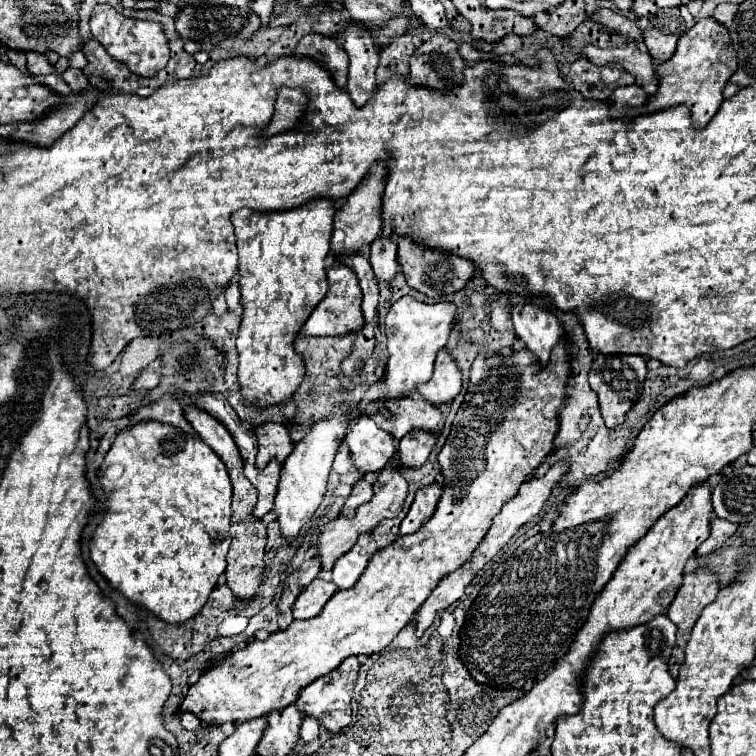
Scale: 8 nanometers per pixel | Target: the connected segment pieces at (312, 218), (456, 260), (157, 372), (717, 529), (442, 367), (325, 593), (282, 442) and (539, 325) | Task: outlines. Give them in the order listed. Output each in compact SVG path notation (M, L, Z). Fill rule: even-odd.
M315 198L291 210L259 212L251 208L241 208L231 214L239 248L239 286L243 300L243 320L237 338L239 382L243 398L247 398L247 402L251 402L253 406L273 406L287 402L303 380L303 358L295 352L293 340L297 338L301 326L311 316L315 306L327 294L325 258L331 250L335 212L335 200Z
M409 236L397 238L397 258L399 258L399 266L401 266L401 272L405 274L407 284L411 288L427 294L429 298L441 298L441 296L461 290L469 282L469 278L473 276L473 270L475 270L475 264L471 260L449 254L449 252L431 250L419 242L413 242Z
M153 360L147 368L141 370L139 378L133 382L131 390L151 390L159 384L159 378L161 378L161 360Z
M713 518L711 520L711 534L709 538L699 546L697 550L697 556L705 556L705 554L711 554L715 550L719 550L735 532L737 532L737 524L733 522L727 522L723 518Z
M443 348L435 360L433 378L417 386L417 392L433 404L451 402L461 392L461 370L455 364L455 358Z
M313 580L307 588L303 588L303 592L297 596L297 602L293 606L293 616L297 620L307 620L317 616L325 602L337 592L339 588L333 582L325 582L325 580Z
M267 422L261 426L253 428L253 434L257 436L259 442L259 452L257 452L257 466L263 468L271 458L277 458L281 464L293 450L293 442L289 438L289 432L283 424Z
M517 304L511 308L511 316L517 336L541 360L541 364L547 364L553 346L561 338L561 322L537 304Z

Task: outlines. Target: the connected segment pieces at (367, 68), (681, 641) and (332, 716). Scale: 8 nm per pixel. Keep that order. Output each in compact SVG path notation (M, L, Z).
M351 26L347 34L339 34L337 42L349 54L349 96L361 108L375 92L375 70L379 64L375 44L357 26Z
M697 568L691 574L685 574L683 586L679 588L675 600L671 602L667 614L677 624L677 644L669 658L669 672L677 678L679 668L685 658L685 646L689 642L691 630L707 604L715 600L719 592L719 580L711 568Z
M349 656L333 672L311 682L307 688L301 690L299 700L295 702L299 706L299 712L305 716L315 716L333 734L347 728L351 722L351 694L353 694L353 686L357 682L357 672L359 672L359 660L357 660L357 656Z

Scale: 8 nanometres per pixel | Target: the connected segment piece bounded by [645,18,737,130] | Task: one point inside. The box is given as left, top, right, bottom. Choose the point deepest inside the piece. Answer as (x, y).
(704, 60)

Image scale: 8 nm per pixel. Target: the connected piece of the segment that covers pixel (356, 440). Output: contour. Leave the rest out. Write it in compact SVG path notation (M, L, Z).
M359 418L355 420L343 442L349 446L353 466L363 472L381 472L385 464L397 454L395 440L391 434L379 430L373 418Z

